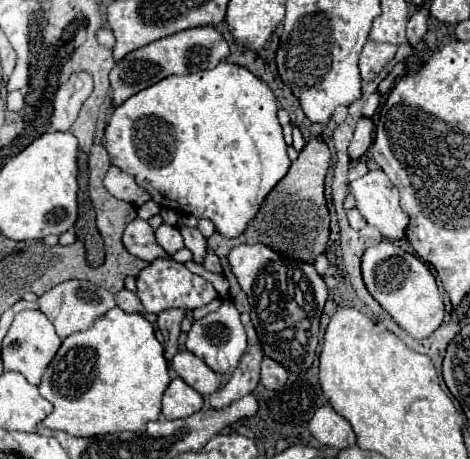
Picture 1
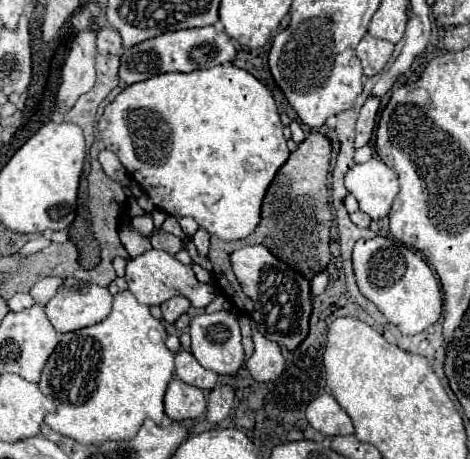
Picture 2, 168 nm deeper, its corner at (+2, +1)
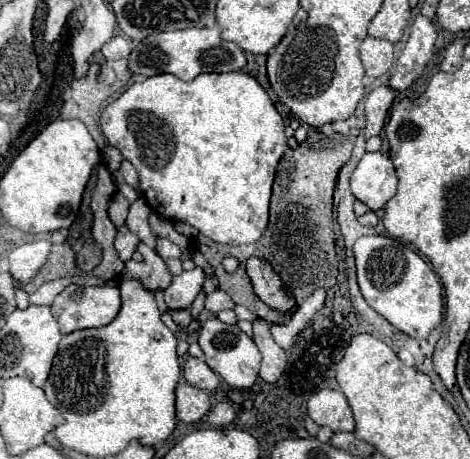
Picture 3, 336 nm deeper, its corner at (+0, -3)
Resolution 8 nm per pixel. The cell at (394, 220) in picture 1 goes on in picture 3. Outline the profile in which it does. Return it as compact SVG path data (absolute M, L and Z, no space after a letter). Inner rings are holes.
M367 152L361 158L361 162L357 164L357 168L353 170L351 192L353 192L353 196L357 200L367 204L369 210L373 210L373 212L381 210L387 204L387 200L391 200L395 196L395 192L397 192L397 176L395 176L395 168L393 168L389 156L383 154L383 152L371 152L371 154Z

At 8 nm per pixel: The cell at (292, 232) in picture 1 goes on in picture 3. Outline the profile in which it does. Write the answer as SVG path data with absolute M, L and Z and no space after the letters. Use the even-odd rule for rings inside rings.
M313 134L299 148L287 150L277 166L277 176L273 184L271 208L269 208L269 224L263 236L249 246L225 246L209 240L207 236L197 238L197 250L205 256L205 260L213 266L219 278L219 290L231 292L231 300L249 308L261 320L267 322L283 322L289 316L279 316L271 312L251 290L249 280L243 270L243 264L249 256L259 256L271 262L275 272L283 276L283 282L295 292L299 304L311 296L317 288L331 288L337 278L337 256L335 256L335 234L333 234L333 188L335 178L341 166L351 156L351 142L341 134L325 136ZM225 256L235 256L239 260L239 268L233 276L223 268L221 260Z

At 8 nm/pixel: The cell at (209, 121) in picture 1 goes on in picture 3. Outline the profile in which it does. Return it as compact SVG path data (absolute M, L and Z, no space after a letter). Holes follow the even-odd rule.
M229 72L229 74L199 74L195 80L185 82L179 80L173 74L159 74L159 76L151 76L145 82L135 82L133 86L129 86L113 104L109 104L103 112L101 112L101 130L109 140L109 146L115 146L121 156L125 160L129 160L135 170L139 172L139 180L141 180L141 188L143 194L147 198L147 204L151 206L153 212L161 214L167 220L181 220L187 222L191 226L195 226L201 234L205 234L207 238L219 242L219 244L253 244L263 230L267 228L267 218L269 218L269 198L271 198L271 184L275 178L275 168L281 160L281 156L285 154L287 146L287 136L285 136L285 124L281 114L275 110L269 94L261 88L261 84L245 74L245 72Z

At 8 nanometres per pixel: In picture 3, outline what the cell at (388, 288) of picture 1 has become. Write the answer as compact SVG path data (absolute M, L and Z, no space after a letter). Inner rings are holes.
M361 236L353 246L357 282L367 304L411 338L427 338L443 322L443 294L439 276L401 240L387 236Z

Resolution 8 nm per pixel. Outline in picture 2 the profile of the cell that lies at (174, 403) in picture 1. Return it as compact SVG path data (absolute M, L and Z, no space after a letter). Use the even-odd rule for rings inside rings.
M173 378L169 382L167 394L165 394L165 414L171 420L191 420L205 412L205 394L197 386L185 384L179 378Z

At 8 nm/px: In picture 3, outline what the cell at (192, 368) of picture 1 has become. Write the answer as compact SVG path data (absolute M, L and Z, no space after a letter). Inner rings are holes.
M187 358L183 366L185 380L205 392L213 392L219 386L219 376L205 364L203 358Z

